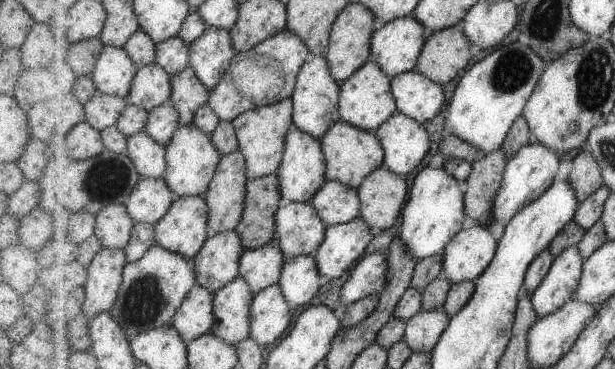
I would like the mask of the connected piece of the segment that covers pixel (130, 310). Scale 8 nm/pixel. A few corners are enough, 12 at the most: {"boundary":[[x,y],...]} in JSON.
{"boundary":[[156,244],[124,268],[112,314],[131,342],[172,325],[193,260]]}

